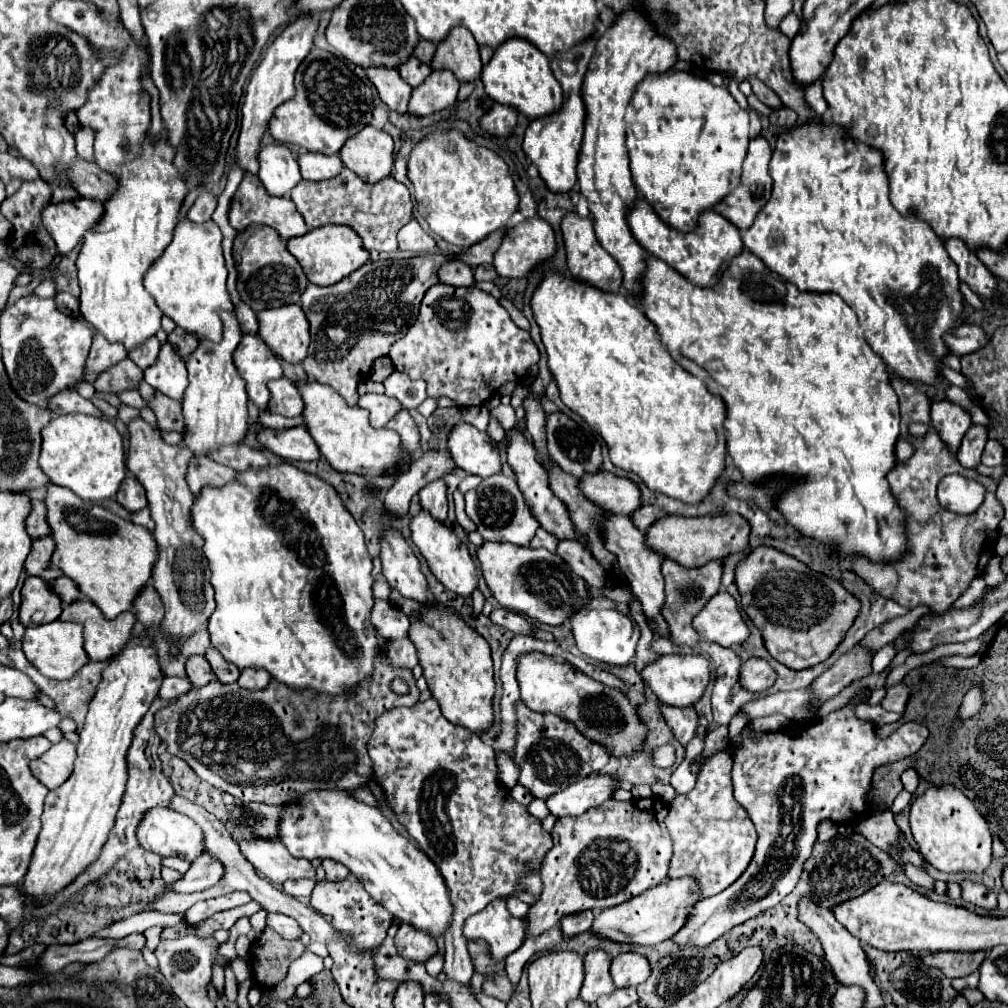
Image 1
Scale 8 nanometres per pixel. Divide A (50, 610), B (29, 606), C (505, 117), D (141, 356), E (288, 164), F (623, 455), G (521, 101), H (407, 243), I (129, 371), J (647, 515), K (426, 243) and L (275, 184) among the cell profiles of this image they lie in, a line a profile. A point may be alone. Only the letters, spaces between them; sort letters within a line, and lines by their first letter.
A B
C
D
E L
F
G
H K
I
J

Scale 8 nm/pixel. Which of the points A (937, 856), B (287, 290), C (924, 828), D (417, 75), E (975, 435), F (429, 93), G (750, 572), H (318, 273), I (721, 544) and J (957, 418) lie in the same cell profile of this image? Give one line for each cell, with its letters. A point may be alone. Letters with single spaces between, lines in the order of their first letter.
A C
B
D
E
F
G
H
I
J

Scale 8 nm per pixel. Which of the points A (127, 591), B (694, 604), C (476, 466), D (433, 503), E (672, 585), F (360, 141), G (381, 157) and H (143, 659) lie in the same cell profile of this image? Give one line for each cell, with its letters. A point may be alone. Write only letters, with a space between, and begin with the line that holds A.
A
B E
C
D
F G
H

